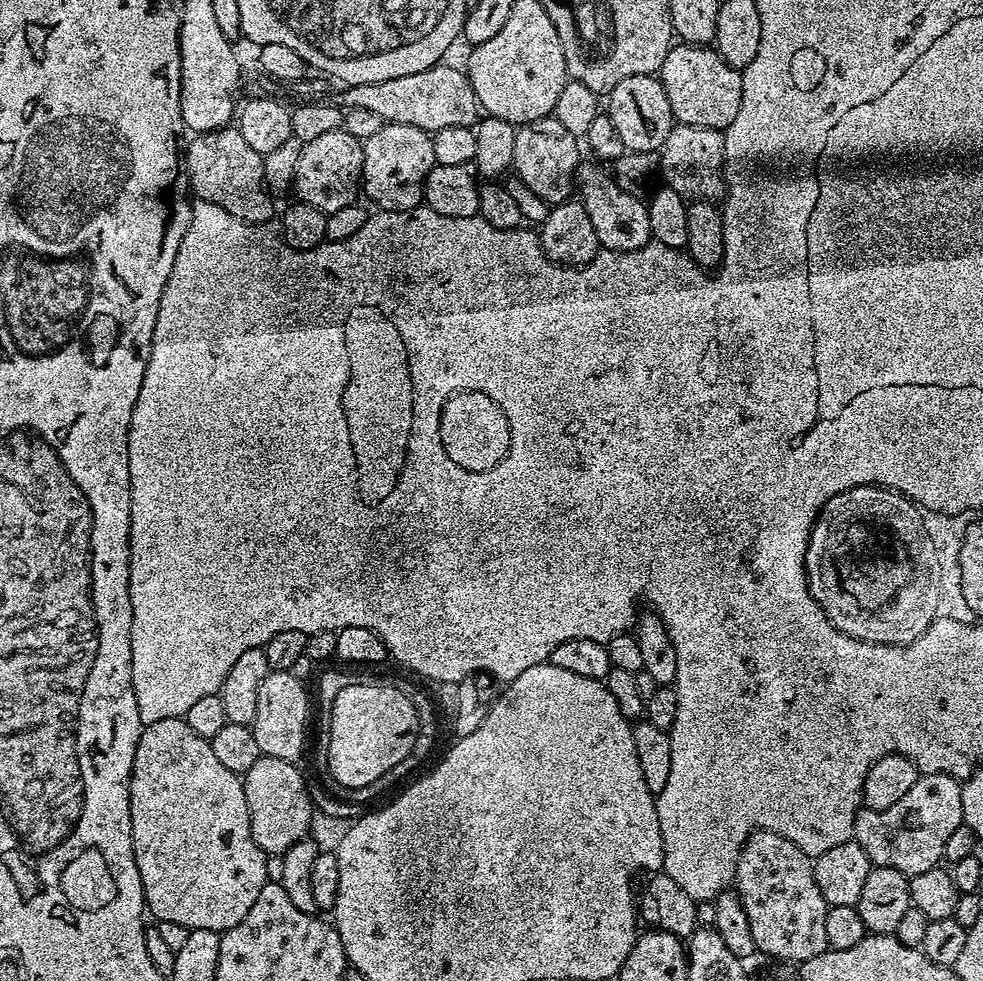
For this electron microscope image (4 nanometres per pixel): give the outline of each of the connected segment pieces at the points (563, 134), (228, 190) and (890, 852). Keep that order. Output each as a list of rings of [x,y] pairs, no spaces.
[[[555,115],[543,116],[529,124],[519,125],[514,138],[512,168],[515,175],[519,176],[522,182],[526,182],[526,186],[530,186],[530,190],[534,190],[534,194],[538,194],[538,198],[542,198],[550,206],[561,204],[573,195],[574,185],[578,180],[578,169],[582,163],[582,157],[580,157],[580,148],[576,144],[579,144],[577,137],[572,136],[570,130],[562,127],[562,122],[558,122]]]
[[[235,126],[201,132],[191,137],[186,152],[186,176],[197,200],[214,202],[226,214],[245,224],[268,224],[272,216],[273,197],[264,186],[264,158],[242,138]]]
[[[920,774],[914,786],[889,809],[861,807],[852,839],[866,850],[877,868],[893,868],[909,878],[937,867],[944,860],[950,834],[964,823],[962,786],[950,774]]]

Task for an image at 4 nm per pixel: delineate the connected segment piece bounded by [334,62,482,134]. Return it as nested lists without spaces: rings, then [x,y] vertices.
[[[441,62],[418,74],[390,78],[386,82],[362,82],[345,87],[335,93],[334,103],[343,109],[359,106],[361,110],[374,110],[374,114],[378,114],[386,124],[418,126],[418,130],[429,134],[446,130],[448,126],[472,128],[482,112],[467,71],[460,69],[459,72],[448,62]]]

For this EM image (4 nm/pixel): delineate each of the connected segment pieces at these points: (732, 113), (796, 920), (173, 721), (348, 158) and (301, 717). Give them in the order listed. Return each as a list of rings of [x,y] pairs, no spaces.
[[[673,43],[662,62],[658,79],[666,90],[672,119],[677,124],[723,130],[730,126],[730,122],[734,122],[742,106],[741,69],[727,64],[712,46]]]
[[[754,832],[744,843],[736,863],[734,890],[746,910],[746,918],[750,918],[750,934],[754,934],[754,942],[761,953],[778,960],[803,962],[828,951],[826,914],[830,905],[822,898],[822,890],[818,890],[812,866],[813,861],[803,850],[777,832]]]
[[[162,718],[162,722],[143,725],[138,738],[138,746],[134,750],[132,777],[128,789],[130,790],[130,826],[132,827],[134,858],[138,866],[138,874],[142,878],[142,890],[147,911],[151,915],[153,912],[157,921],[179,922],[189,930],[201,928],[222,934],[226,930],[238,926],[238,922],[242,922],[242,918],[246,918],[250,906],[254,906],[262,886],[269,883],[270,880],[268,864],[264,861],[267,860],[266,854],[256,845],[250,830],[250,810],[246,806],[243,779],[237,773],[226,770],[226,766],[222,766],[222,762],[218,762],[211,743],[203,740],[198,734],[194,734],[194,730],[190,730],[190,726],[183,718]]]
[[[343,128],[330,134],[322,134],[321,137],[314,138],[314,142],[306,142],[301,156],[298,157],[298,170],[294,172],[292,186],[295,199],[310,206],[318,206],[318,210],[326,213],[357,203],[364,179],[363,161],[362,141],[354,138],[354,134],[346,134]]]
[[[290,670],[269,671],[262,682],[258,690],[258,710],[250,725],[262,756],[299,761],[304,752],[304,739],[308,736],[308,692],[304,688],[307,688],[305,681],[294,678]]]

